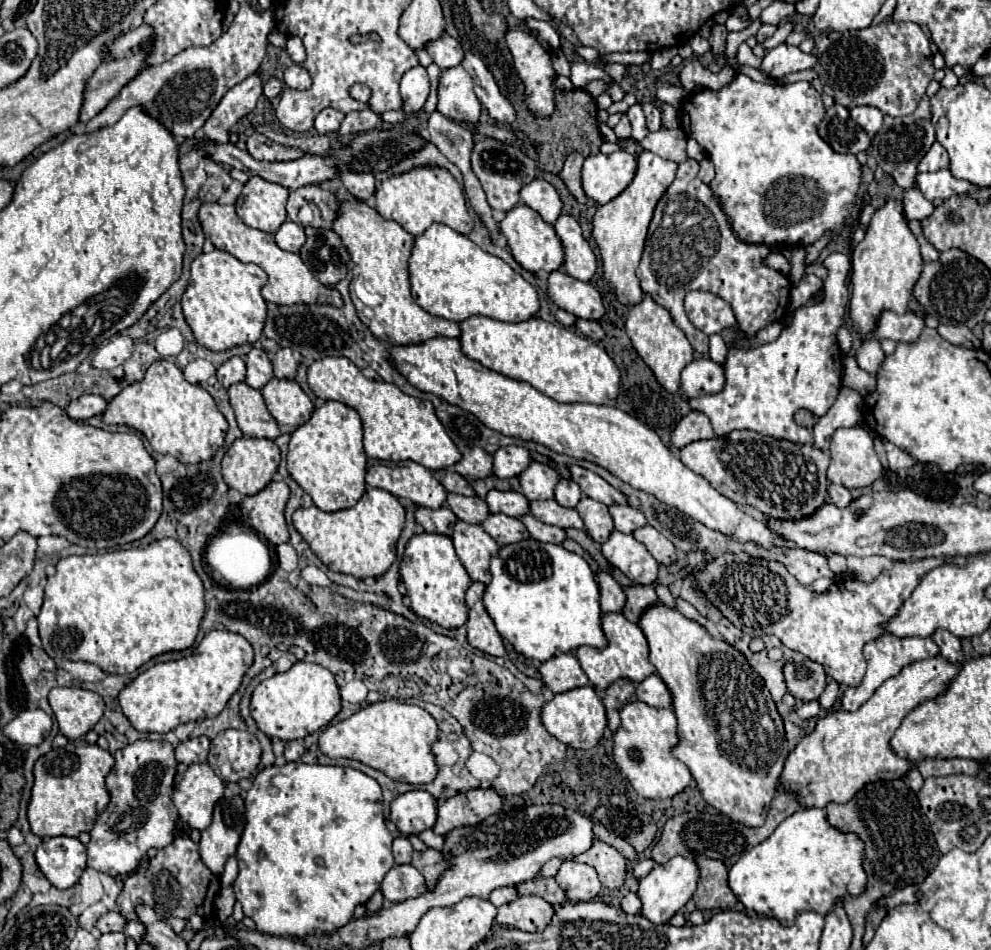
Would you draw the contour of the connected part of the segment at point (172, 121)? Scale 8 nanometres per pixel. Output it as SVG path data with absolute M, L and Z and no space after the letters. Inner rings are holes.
M246 2L240 4L232 26L214 44L184 50L168 62L142 70L142 74L138 74L134 82L122 88L118 98L114 98L98 116L94 116L86 124L86 130L98 130L98 126L112 126L128 108L142 104L146 112L158 118L174 136L192 138L210 118L222 96L232 86L240 84L260 68L260 62L266 56L266 38L272 28L274 22L264 22L264 12L256 14L250 6L246 6Z

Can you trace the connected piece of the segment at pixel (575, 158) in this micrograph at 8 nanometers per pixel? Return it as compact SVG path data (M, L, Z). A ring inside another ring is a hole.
M572 152L568 154L568 158L564 160L564 168L560 172L560 178L564 180L564 184L568 186L568 190L572 192L572 196L578 200L578 202L586 202L586 194L582 190L582 184L580 184L580 170L582 170L582 164L584 164L584 156L580 152Z

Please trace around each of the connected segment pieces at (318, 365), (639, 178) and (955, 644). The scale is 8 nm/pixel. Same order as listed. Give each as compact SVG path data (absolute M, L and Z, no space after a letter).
M322 358L308 368L310 390L324 400L338 400L354 408L364 424L364 450L368 458L402 462L412 460L430 470L454 466L462 454L446 434L442 422L434 414L430 400L418 400L404 394L396 384L368 380L348 358Z
M642 150L638 154L638 168L634 174L634 180L630 186L618 194L608 204L600 206L594 216L594 230L592 236L600 248L602 266L604 266L604 278L606 282L616 290L618 300L626 306L632 306L634 302L642 300L642 288L640 280L636 276L636 268L644 250L648 224L652 220L652 212L662 198L662 194L668 190L668 186L674 182L678 164L672 160L666 160L650 150Z
M938 628L938 630L934 630L932 640L940 646L940 654L946 660L950 660L950 662L960 662L962 660L962 656L964 656L962 646L960 646L960 640L954 634L950 634L944 628Z

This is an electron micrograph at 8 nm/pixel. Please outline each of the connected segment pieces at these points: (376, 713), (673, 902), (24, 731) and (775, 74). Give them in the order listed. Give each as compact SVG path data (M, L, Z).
M382 700L358 710L348 720L322 730L318 746L330 758L354 758L384 772L392 780L418 786L432 782L438 774L436 756L432 752L432 744L436 740L438 724L426 710L416 704Z
M674 856L666 864L654 866L652 872L640 880L640 888L638 888L638 898L642 900L642 916L646 916L654 924L666 924L694 896L698 878L700 878L698 864L684 856Z
M24 710L10 724L4 726L4 734L24 746L38 746L50 734L52 718L44 710Z
M780 44L764 56L762 72L768 78L782 78L792 72L802 72L802 70L814 68L814 64L816 64L814 54L806 54L798 46Z

